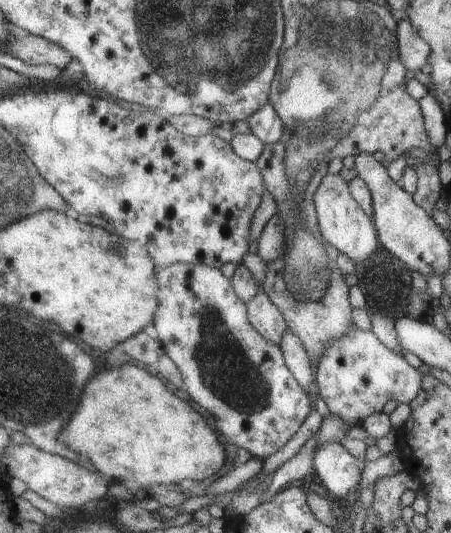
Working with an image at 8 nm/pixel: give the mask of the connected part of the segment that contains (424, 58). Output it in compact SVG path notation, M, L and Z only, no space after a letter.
M406 19L397 21L396 36L400 62L404 68L409 71L420 70L429 59L429 46Z

